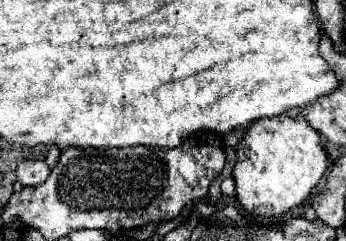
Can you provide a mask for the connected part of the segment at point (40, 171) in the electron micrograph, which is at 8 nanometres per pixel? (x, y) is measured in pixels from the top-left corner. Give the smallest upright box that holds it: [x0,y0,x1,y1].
[16,160,50,186]

